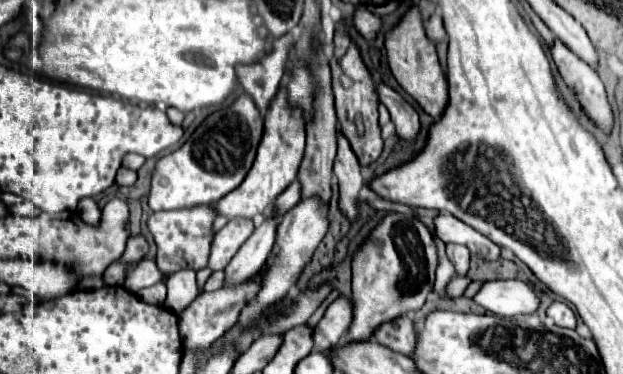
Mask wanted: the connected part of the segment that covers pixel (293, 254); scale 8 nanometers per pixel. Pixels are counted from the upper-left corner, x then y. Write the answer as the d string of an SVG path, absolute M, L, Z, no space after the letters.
M312 196L312 198L304 198L300 200L292 210L288 210L280 224L278 224L278 232L276 232L276 248L278 248L278 256L272 262L272 266L268 268L266 276L262 278L262 290L258 292L256 300L246 304L238 322L246 328L250 324L250 320L258 318L260 312L272 304L276 304L278 300L282 300L284 296L288 296L292 292L292 288L296 286L304 266L308 264L308 260L312 258L316 246L320 244L320 240L324 238L326 230L328 230L328 204L320 202L320 198Z

